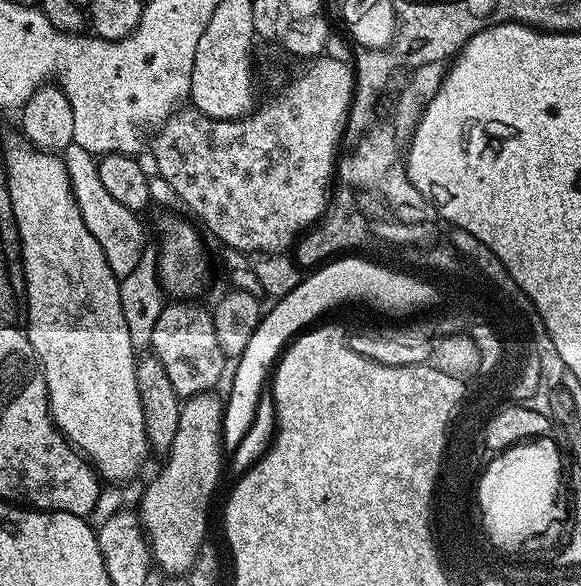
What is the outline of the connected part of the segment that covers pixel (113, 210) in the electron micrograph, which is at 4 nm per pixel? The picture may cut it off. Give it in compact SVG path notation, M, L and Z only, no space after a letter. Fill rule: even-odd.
M73 143L66 148L64 159L84 226L88 226L88 230L92 230L92 238L100 242L100 250L104 250L104 258L108 258L112 274L119 278L132 274L132 270L136 270L136 262L140 262L143 252L148 248L146 232L138 221L141 220L139 213L128 210L128 206L120 206L120 202L108 194L107 188L100 182L98 160L91 153Z

